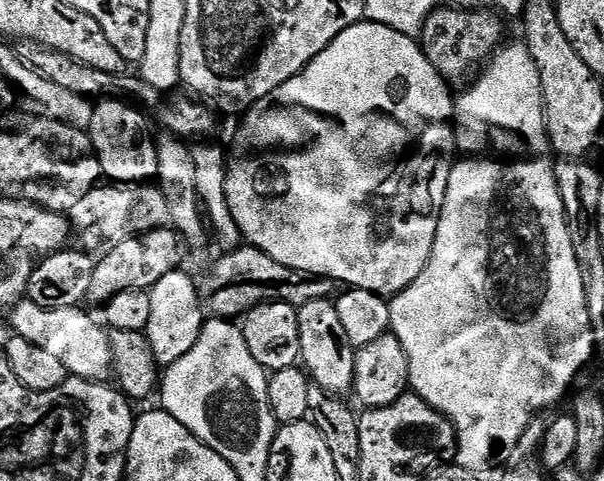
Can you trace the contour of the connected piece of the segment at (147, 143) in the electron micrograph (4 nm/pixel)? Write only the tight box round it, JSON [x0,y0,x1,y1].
[89,99,159,185]

